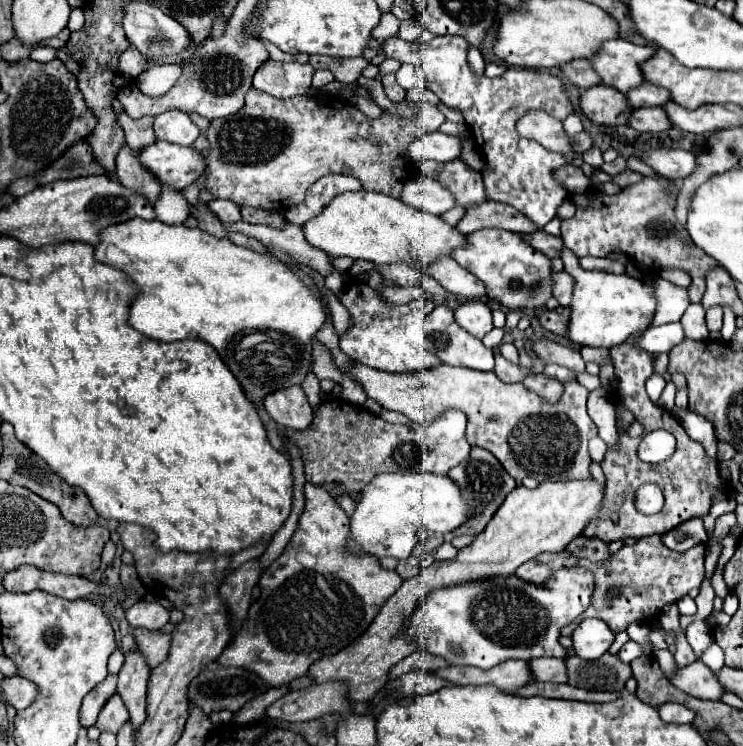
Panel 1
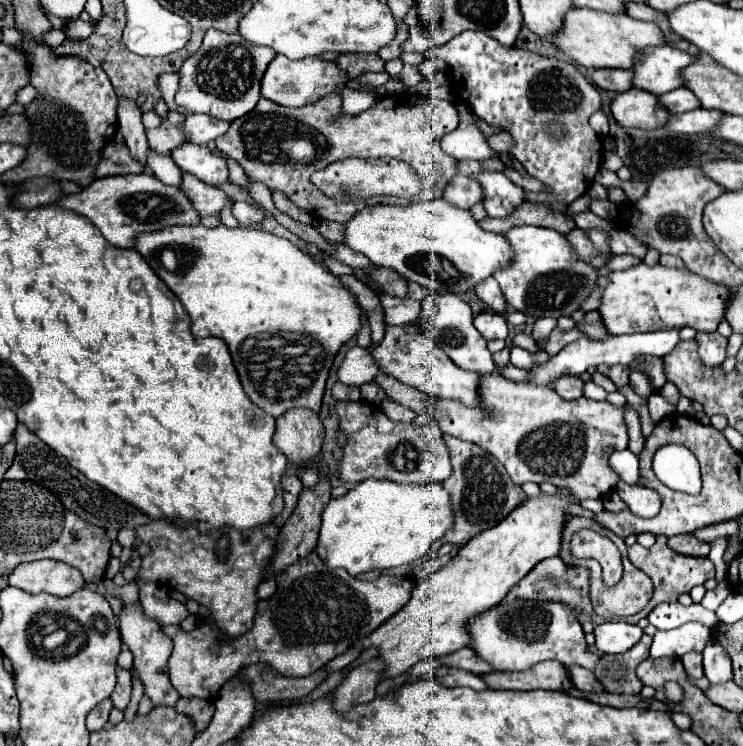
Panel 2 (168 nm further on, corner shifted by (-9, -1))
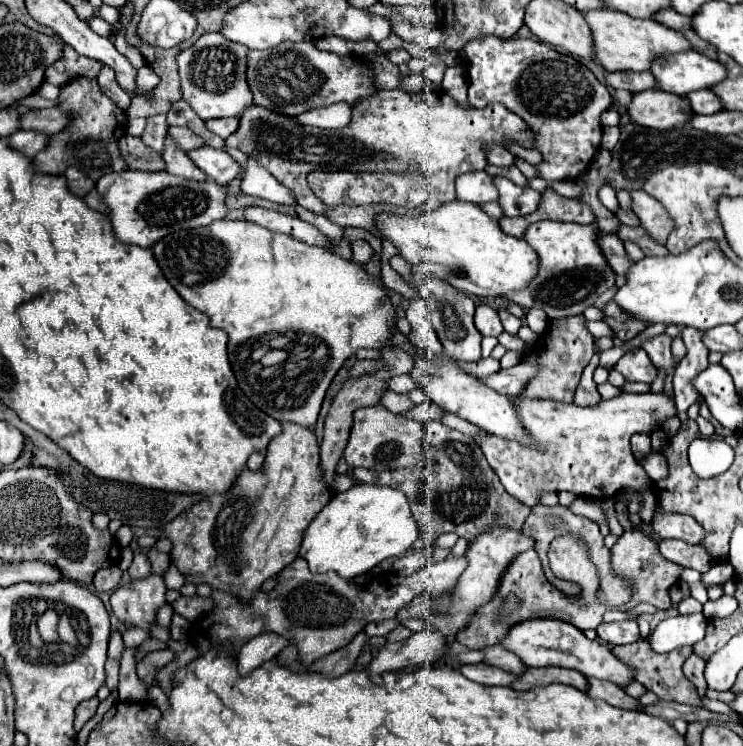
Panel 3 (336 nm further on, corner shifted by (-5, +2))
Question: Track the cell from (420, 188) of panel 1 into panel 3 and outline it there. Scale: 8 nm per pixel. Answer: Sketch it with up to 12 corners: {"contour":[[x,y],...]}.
{"contour":[[486,171],[456,179],[460,201],[498,201],[494,177]]}

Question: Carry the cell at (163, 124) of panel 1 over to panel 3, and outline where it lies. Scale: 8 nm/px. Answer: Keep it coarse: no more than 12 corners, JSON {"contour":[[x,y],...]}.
{"contour":[[240,115],[210,119],[206,127],[222,139],[238,129]]}

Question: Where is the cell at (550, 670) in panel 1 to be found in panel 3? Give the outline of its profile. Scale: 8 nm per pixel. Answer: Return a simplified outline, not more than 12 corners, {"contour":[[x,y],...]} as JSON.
{"contour":[[590,681],[588,695],[614,707],[640,711],[640,701],[610,681]]}

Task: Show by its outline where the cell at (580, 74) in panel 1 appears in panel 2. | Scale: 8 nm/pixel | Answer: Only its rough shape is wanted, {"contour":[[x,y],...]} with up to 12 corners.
{"contour":[[600,68],[590,72],[602,90],[626,92],[632,88],[630,70]]}

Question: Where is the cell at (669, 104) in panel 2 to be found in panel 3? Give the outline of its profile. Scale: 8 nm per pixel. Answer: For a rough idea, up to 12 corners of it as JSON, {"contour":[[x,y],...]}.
{"contour":[[712,89],[688,93],[690,105],[700,115],[724,111]]}

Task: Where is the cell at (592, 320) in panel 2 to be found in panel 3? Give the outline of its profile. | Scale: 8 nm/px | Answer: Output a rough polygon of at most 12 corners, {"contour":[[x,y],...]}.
{"contour":[[616,301],[602,311],[606,323],[622,341],[634,339],[648,327],[630,317]]}

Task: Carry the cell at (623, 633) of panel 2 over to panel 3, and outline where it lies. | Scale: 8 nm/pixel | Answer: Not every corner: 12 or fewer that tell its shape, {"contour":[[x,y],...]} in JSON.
{"contour":[[634,619],[600,623],[598,639],[626,645],[640,639]]}

